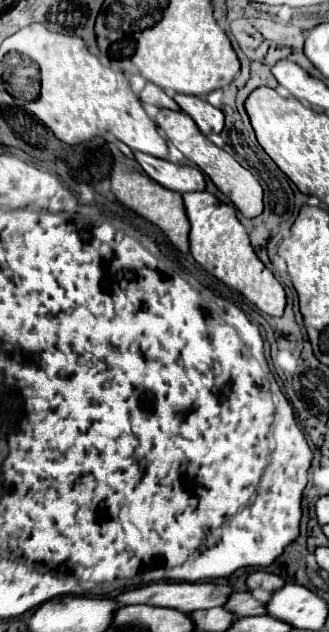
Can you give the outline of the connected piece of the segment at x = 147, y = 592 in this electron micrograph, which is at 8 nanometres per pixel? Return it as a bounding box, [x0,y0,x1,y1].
[114,583,232,613]

